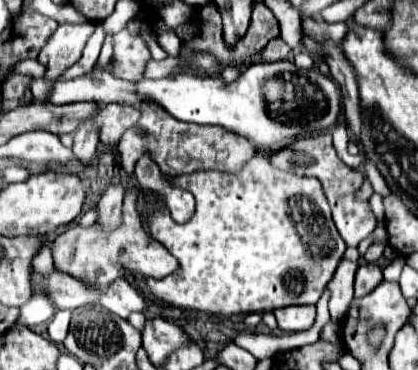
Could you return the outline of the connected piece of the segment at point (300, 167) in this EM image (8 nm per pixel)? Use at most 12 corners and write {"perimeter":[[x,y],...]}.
{"perimeter":[[332,135],[296,139],[270,157],[314,175],[342,239],[356,247],[376,227],[354,191],[364,175],[344,165]]}

